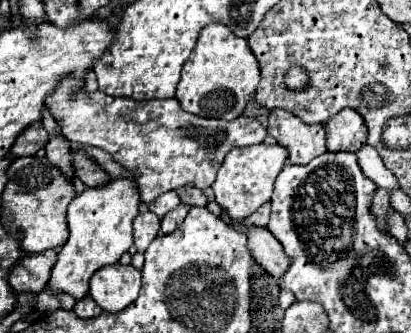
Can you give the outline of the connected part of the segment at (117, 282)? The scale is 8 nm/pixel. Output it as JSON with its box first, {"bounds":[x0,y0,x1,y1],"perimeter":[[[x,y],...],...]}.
{"bounds":[89,265,141,313],"perimeter":[[[107,265],[99,269],[89,283],[89,297],[101,305],[103,311],[117,313],[131,305],[141,289],[141,271],[133,265]]]}

